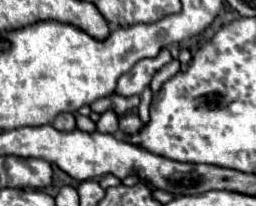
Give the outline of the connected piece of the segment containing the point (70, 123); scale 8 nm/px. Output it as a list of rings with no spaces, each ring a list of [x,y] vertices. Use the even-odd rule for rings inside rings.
[[[59,114],[51,122],[51,126],[57,130],[75,130],[75,118],[73,118],[73,114]]]

